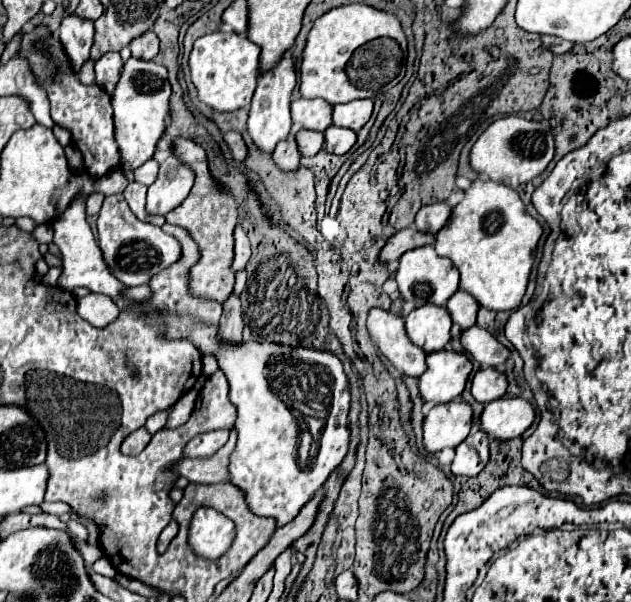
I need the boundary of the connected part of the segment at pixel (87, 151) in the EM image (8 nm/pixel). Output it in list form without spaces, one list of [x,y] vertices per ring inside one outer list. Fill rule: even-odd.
[[[37,25],[35,29],[21,35],[17,57],[27,61],[35,81],[47,91],[47,97],[51,101],[51,117],[57,125],[61,125],[71,133],[71,143],[83,155],[85,171],[89,175],[105,175],[111,169],[121,167],[121,153],[115,141],[115,127],[113,127],[111,95],[97,83],[83,85],[79,81],[59,37],[55,37],[55,33],[51,33],[47,25]]]

